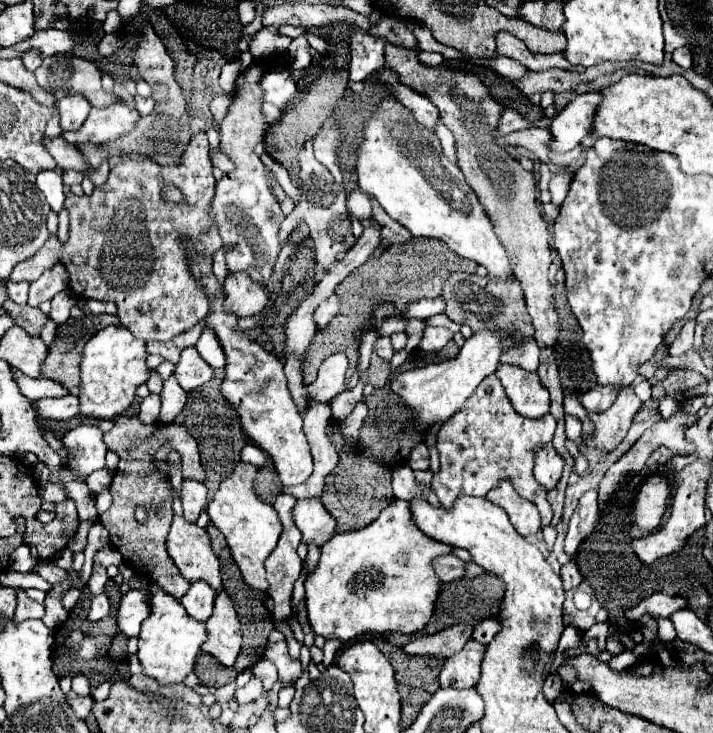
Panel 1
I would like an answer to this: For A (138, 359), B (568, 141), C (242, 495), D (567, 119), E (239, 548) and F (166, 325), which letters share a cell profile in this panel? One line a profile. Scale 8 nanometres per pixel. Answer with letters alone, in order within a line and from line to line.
A
B D
C E
F

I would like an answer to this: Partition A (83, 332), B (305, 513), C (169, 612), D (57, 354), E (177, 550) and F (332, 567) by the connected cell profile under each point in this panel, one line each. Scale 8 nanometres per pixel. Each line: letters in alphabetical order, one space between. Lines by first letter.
A D
B
C
E
F

